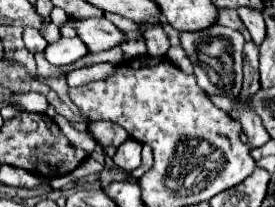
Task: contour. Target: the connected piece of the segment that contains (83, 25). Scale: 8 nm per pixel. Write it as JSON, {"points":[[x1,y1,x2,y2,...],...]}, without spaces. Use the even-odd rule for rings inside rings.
{"points":[[86,18,86,20,72,20,72,22,76,26,78,36,84,40,84,44,88,46,90,52,110,50,128,40,126,32,118,30,106,18]]}

